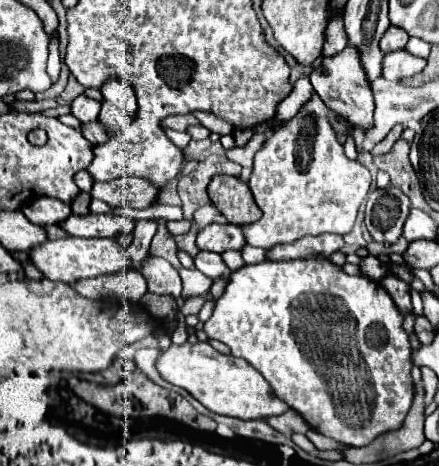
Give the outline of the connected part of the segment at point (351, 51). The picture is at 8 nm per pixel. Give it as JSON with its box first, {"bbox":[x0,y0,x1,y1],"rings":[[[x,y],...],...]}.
{"bbox":[309,45,374,127],"rings":[[[346,45],[344,51],[340,51],[338,55],[324,57],[322,64],[312,71],[309,80],[314,91],[324,99],[324,103],[328,103],[332,111],[346,117],[354,127],[372,127],[372,113],[374,113],[372,87],[366,79],[358,47]]]}

